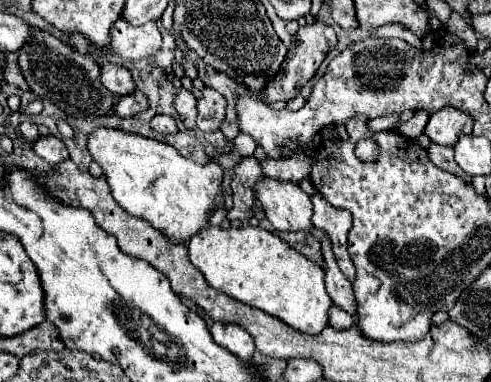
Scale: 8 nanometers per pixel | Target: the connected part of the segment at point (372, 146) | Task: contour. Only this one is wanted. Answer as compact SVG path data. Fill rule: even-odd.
M360 140L358 142L358 160L362 162L374 162L378 158L378 152L380 152L380 146L374 142L374 140Z

